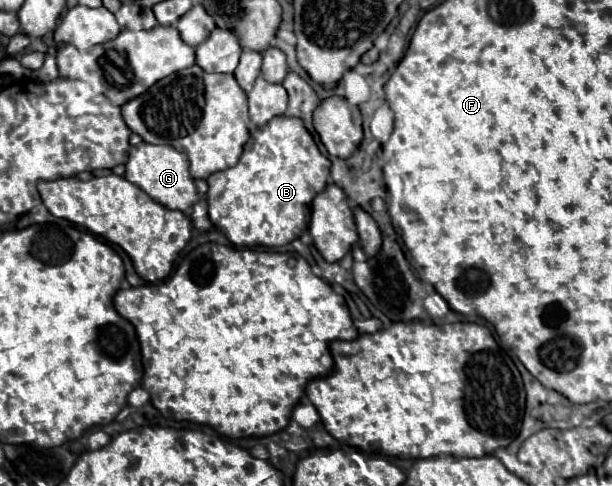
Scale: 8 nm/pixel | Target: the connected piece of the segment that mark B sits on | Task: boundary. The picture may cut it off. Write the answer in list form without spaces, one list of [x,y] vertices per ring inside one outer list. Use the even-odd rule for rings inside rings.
[[[277,117],[267,125],[257,127],[249,141],[245,143],[243,155],[235,167],[225,171],[217,171],[209,175],[209,219],[211,223],[225,233],[225,237],[237,247],[281,247],[297,239],[309,225],[309,203],[317,191],[325,189],[329,177],[331,161],[319,151],[315,139],[305,129],[301,119],[293,117]]]

